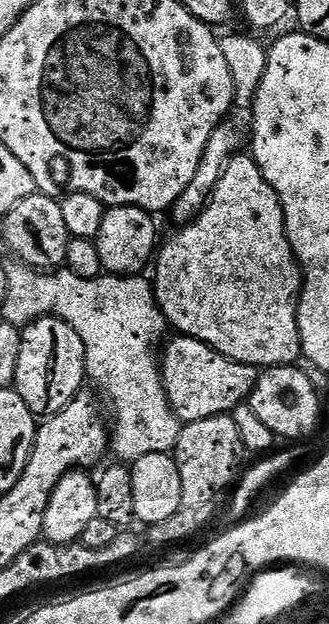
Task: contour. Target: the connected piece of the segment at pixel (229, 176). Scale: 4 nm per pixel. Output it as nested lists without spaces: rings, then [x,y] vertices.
[[[237,153],[226,165],[220,180],[208,196],[208,202],[203,211],[192,220],[191,223],[183,224],[168,240],[163,240],[158,254],[154,259],[154,286],[156,288],[156,300],[162,309],[164,318],[181,335],[188,335],[191,339],[197,339],[206,344],[210,349],[222,353],[239,363],[245,363],[257,369],[269,367],[291,367],[301,358],[300,334],[298,333],[298,305],[300,304],[300,289],[302,286],[302,272],[300,264],[296,262],[296,254],[288,240],[288,234],[284,228],[284,210],[280,204],[278,193],[262,177],[256,160],[248,153]]]

